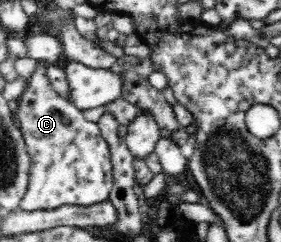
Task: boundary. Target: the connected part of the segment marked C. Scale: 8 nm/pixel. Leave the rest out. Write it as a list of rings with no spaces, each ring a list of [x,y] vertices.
[[[36,61],[32,73],[22,96],[18,100],[16,109],[17,126],[23,133],[28,144],[29,155],[32,156],[31,182],[28,191],[21,200],[22,210],[50,210],[63,204],[95,205],[109,200],[114,184],[114,167],[110,154],[110,147],[103,136],[97,123],[87,121],[84,113],[66,101],[66,97],[58,94],[51,83],[47,82],[47,69],[50,63]]]

